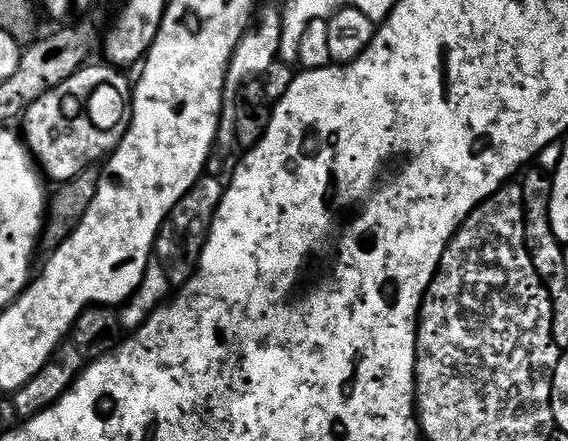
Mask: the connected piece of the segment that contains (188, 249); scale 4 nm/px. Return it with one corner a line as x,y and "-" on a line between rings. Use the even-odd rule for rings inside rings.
200,177
197,183
193,183
193,187
189,187
189,191
185,191
177,207
169,211
165,223
161,223
161,231
155,240
154,256
161,263
161,267
165,267
165,275
172,286
182,287
195,274
201,251
205,247
207,236
211,234
213,219
219,210
224,188
224,182
218,177

